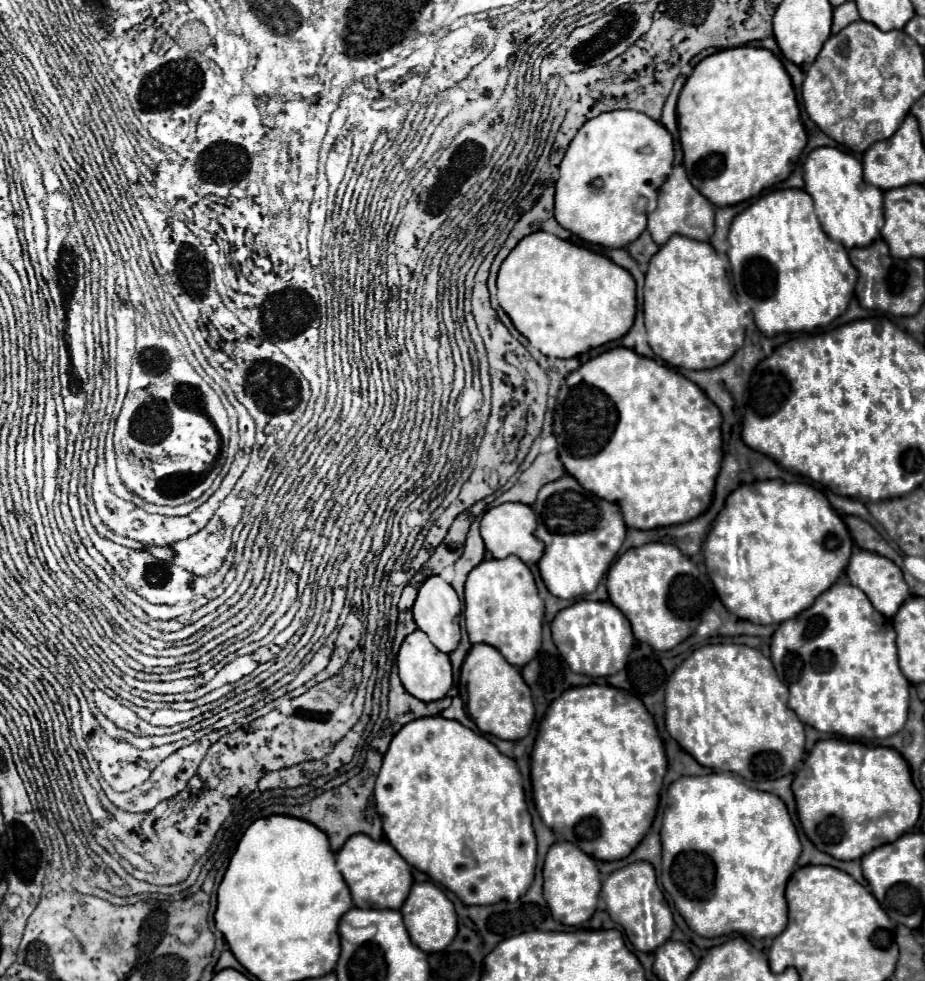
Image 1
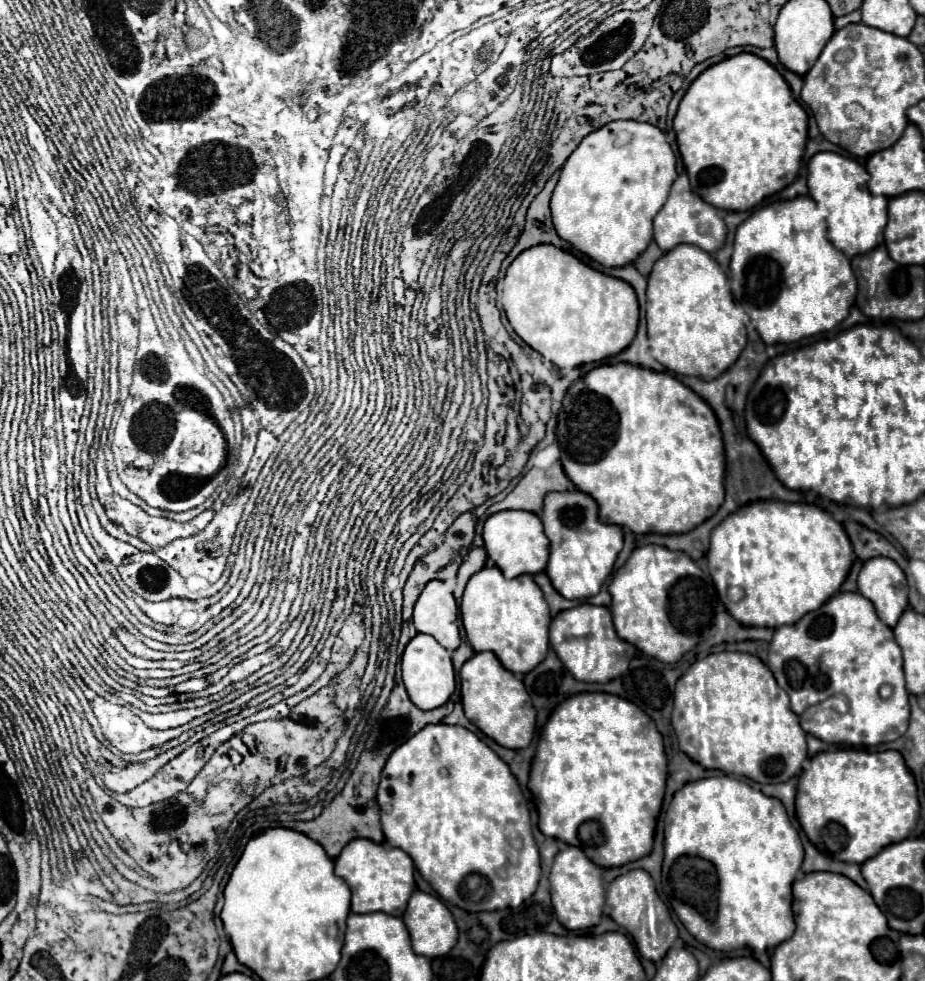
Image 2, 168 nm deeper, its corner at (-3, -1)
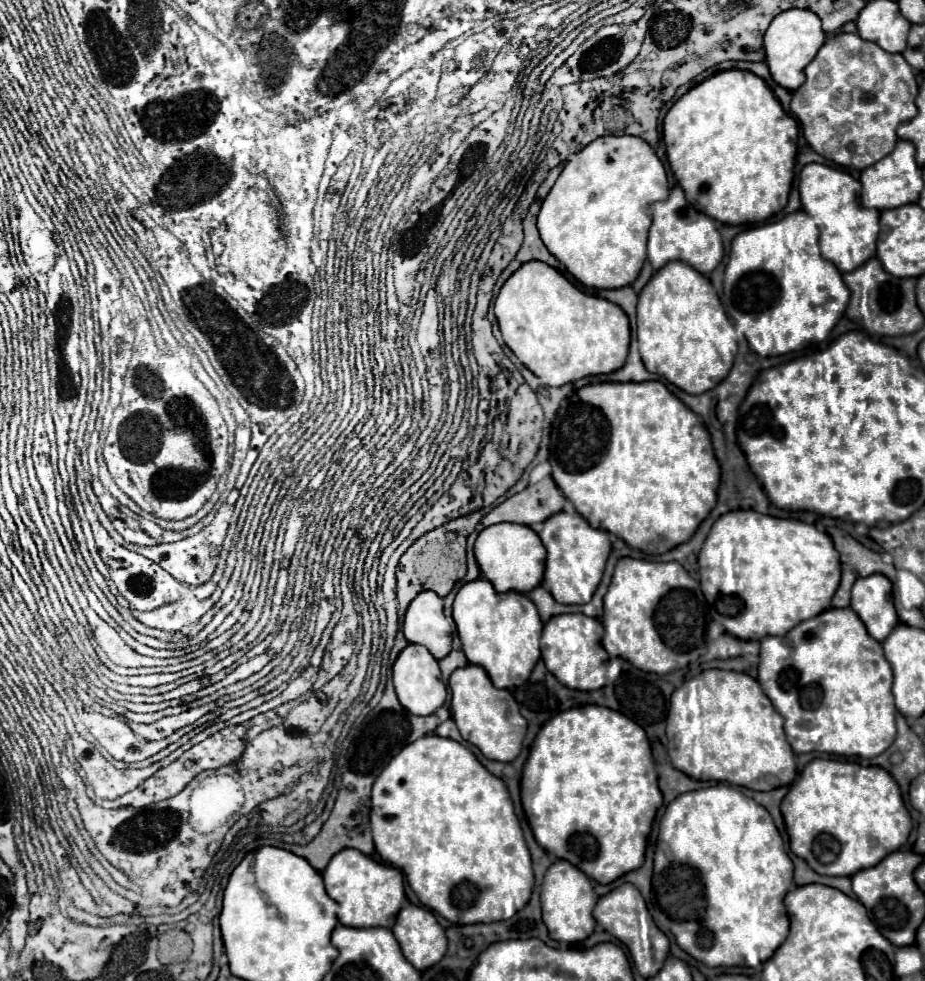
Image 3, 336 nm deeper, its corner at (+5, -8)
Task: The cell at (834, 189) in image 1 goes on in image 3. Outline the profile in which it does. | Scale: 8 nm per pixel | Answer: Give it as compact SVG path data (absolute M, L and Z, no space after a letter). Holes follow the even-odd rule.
M809 163L799 176L799 194L803 211L819 227L819 253L831 261L841 273L853 271L867 259L875 257L875 241L879 233L879 211L865 209L859 203L861 183L847 171L827 165Z

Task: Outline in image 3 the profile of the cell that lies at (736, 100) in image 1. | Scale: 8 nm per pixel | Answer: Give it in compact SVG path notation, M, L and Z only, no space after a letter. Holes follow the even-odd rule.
M721 71L689 89L663 119L667 159L687 201L725 225L765 221L787 205L799 127L751 71Z

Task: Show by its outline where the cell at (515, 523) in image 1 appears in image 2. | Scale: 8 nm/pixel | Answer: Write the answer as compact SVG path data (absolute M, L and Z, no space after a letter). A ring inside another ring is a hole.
M503 510L491 514L483 526L483 540L489 558L501 568L507 578L519 574L543 572L549 560L549 540L543 534L543 524L537 514L527 510Z

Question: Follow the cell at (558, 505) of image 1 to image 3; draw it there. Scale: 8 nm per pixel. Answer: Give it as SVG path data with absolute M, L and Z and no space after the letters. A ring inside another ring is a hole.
M561 511L559 515L553 515L543 523L539 537L547 549L543 587L551 591L551 595L555 595L557 603L563 605L589 603L603 577L603 569L611 553L611 541L607 531L593 529L579 513L569 515Z

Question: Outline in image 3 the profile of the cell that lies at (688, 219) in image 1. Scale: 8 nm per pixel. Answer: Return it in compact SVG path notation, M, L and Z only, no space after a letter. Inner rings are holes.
M675 187L665 201L653 203L651 207L653 207L653 225L649 229L647 259L653 271L659 271L669 261L683 261L701 275L709 275L723 259L723 243L715 227L715 221L703 215L701 211L693 209L687 203L681 187Z

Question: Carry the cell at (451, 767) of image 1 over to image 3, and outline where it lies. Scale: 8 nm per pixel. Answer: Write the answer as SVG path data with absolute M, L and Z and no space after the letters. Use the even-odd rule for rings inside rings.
M425 735L407 745L381 771L371 795L371 831L381 859L405 873L419 901L453 925L493 923L521 911L533 889L531 855L509 801L507 787L453 739Z

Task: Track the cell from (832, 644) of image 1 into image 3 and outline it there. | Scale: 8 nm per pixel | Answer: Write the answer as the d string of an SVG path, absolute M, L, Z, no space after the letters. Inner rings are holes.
M827 609L815 619L807 619L783 637L765 637L761 641L759 685L771 699L777 713L785 719L785 733L795 753L831 753L841 757L871 759L881 755L895 739L895 703L891 695L891 665L883 657L879 641L867 635L863 621L855 611Z

